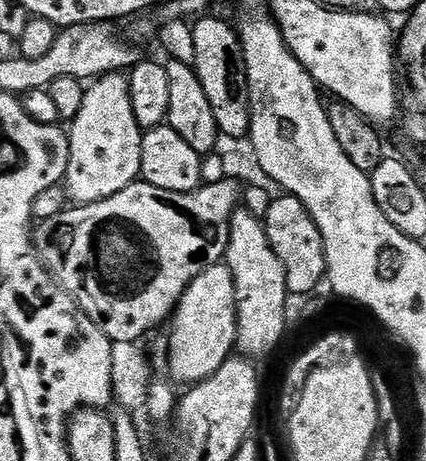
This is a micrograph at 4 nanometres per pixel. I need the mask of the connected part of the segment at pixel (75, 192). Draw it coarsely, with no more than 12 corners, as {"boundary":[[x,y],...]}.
{"boundary":[[123,73],[96,77],[69,125],[65,193],[97,203],[141,177]]}

